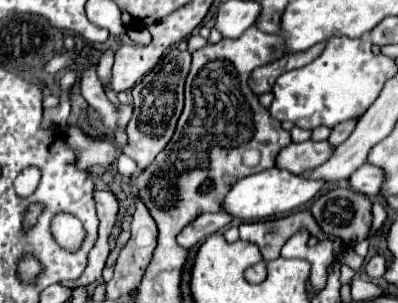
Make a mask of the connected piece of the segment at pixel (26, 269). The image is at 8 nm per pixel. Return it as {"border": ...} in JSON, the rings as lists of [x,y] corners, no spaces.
{"border":[[[24,255],[20,259],[20,263],[18,263],[17,272],[21,281],[29,284],[35,283],[35,279],[37,280],[41,276],[43,268],[40,261],[34,255]]]}

